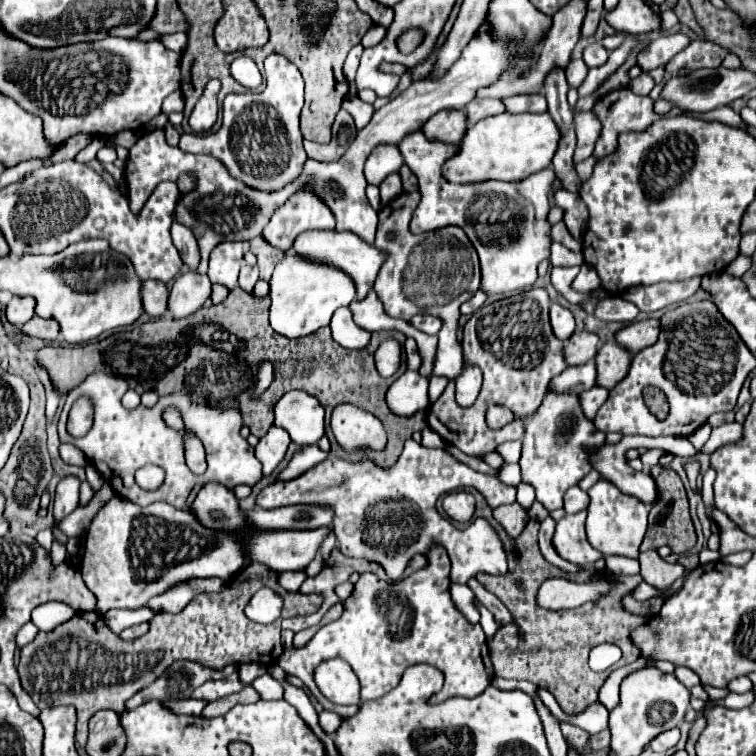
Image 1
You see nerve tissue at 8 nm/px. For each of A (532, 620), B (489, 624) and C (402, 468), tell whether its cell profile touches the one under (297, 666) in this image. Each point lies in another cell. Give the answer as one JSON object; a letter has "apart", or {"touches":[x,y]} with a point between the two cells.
{"A":{"touches":[490,658]},"B":{"touches":[483,631]},"C":{"touches":[447,555]}}

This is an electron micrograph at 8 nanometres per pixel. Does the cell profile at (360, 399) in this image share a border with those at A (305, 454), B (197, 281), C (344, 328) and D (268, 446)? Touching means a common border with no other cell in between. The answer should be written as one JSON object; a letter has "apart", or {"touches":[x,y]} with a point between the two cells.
{"A":"apart","B":{"touches":[182,317]},"C":{"touches":[347,347]},"D":{"touches":[267,432]}}

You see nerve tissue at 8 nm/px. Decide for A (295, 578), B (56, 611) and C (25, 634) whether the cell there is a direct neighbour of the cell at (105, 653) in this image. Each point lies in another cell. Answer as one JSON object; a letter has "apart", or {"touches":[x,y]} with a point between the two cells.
{"A":{"touches":[286,589]},"B":{"touches":[59,624]},"C":{"touches":[30,641]}}

